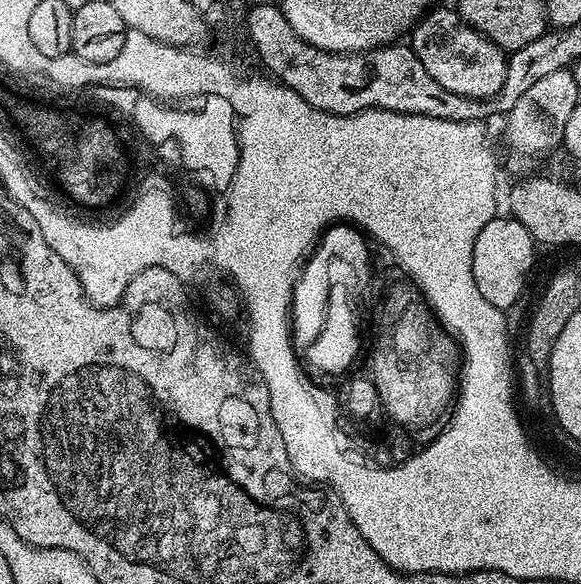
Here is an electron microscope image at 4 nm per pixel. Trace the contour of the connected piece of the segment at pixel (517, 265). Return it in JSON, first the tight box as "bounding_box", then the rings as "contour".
{"bounding_box":[472,217,536,313],"contour":[[[495,217],[488,221],[488,225],[484,225],[484,229],[480,229],[480,237],[476,237],[476,245],[472,249],[472,277],[476,277],[476,287],[486,300],[504,313],[509,312],[509,307],[521,297],[522,290],[526,287],[526,278],[534,267],[534,247],[536,248],[534,236],[519,219],[513,217]]]}

